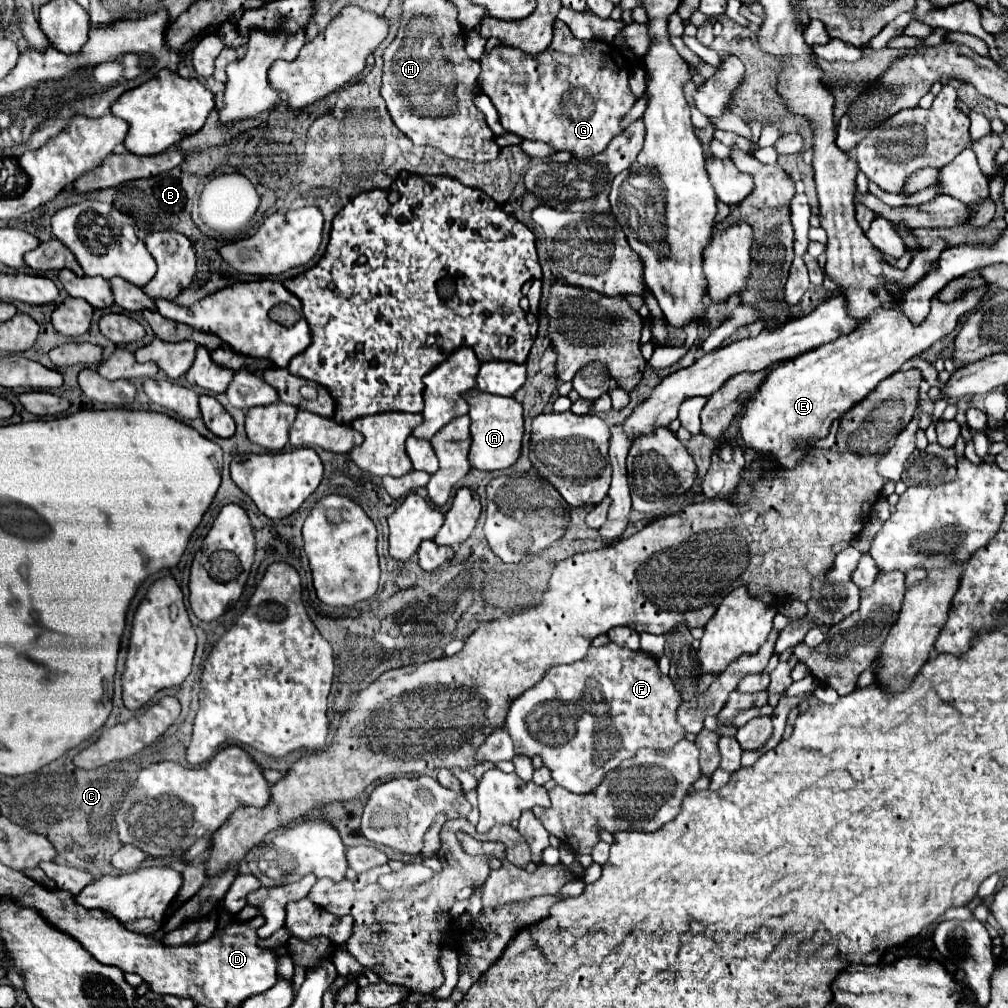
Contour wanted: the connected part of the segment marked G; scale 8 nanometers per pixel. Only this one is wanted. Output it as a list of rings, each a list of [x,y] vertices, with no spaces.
[[[555,19],[553,31],[553,41],[541,57],[529,57],[529,61],[525,61],[521,53],[517,53],[515,49],[503,49],[503,45],[497,45],[489,55],[483,55],[479,59],[481,75],[477,79],[477,87],[485,95],[489,95],[491,103],[499,111],[499,119],[505,131],[515,133],[521,139],[543,141],[555,151],[567,151],[577,159],[593,157],[601,153],[613,137],[623,133],[621,119],[637,101],[627,85],[631,67],[629,61],[619,55],[619,51],[611,43],[579,41],[559,19]]]

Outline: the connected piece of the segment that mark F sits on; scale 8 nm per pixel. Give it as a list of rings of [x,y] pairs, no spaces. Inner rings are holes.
[[[609,643],[591,647],[581,661],[549,669],[537,685],[511,703],[505,729],[515,743],[515,753],[529,759],[539,755],[543,765],[551,769],[557,785],[573,793],[591,793],[611,769],[621,765],[621,761],[635,757],[639,749],[649,747],[659,755],[665,755],[683,741],[685,729],[677,723],[679,705],[681,695],[671,679],[659,671],[655,657],[645,651],[621,649]]]

